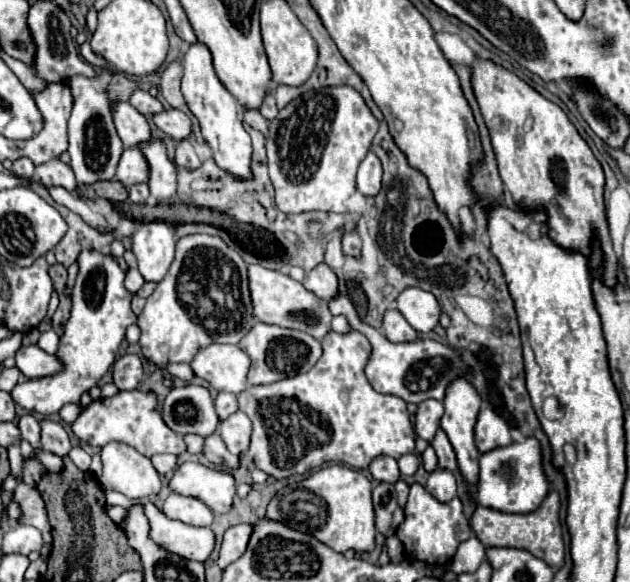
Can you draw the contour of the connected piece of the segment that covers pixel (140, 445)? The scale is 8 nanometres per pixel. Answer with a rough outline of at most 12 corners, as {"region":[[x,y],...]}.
{"region":[[154,391],[94,399],[72,423],[80,441],[122,441],[146,457],[186,451]]}

